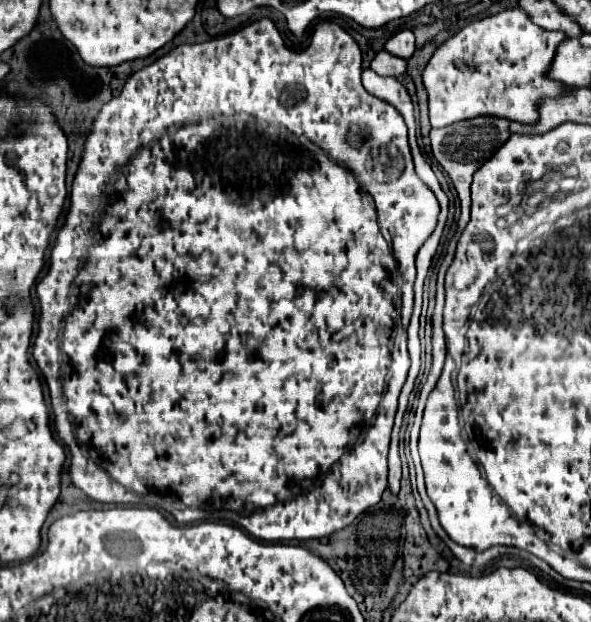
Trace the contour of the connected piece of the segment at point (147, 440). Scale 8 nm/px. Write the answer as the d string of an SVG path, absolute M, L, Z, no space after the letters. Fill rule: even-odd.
M263 17L263 19L259 19L259 21L253 21L253 23L249 23L249 25L245 25L245 27L241 27L241 29L239 29L239 31L235 31L235 33L229 33L229 35L225 35L225 37L219 37L219 39L211 39L211 41L205 41L205 42L203 42L203 43L193 43L193 45L189 45L189 43L185 43L185 45L179 45L179 47L175 47L175 49L173 49L173 51L171 51L171 53L167 53L167 55L163 55L163 57L161 57L161 59L157 59L157 61L155 61L155 63L151 63L151 65L147 65L147 67L143 67L143 69L141 69L141 71L135 71L135 73L133 73L133 75L131 75L131 77L129 77L129 79L127 79L127 83L125 83L125 87L123 87L123 91L121 91L121 93L119 93L119 95L117 95L117 97L115 97L115 99L111 99L111 101L109 101L109 103L105 103L105 105L103 105L103 109L101 109L101 111L99 111L99 115L97 115L97 117L95 117L95 121L93 121L93 129L91 129L91 133L89 133L89 135L87 135L87 139L85 139L85 145L83 145L83 155L81 155L81 165L79 165L79 169L77 169L77 175L75 175L75 179L73 179L73 184L72 184L72 191L71 191L71 194L70 194L70 207L69 207L69 213L67 213L67 217L65 217L65 223L63 223L63 227L61 227L61 231L59 231L59 235L57 235L57 241L55 241L55 245L53 245L53 249L51 249L51 265L49 265L49 271L47 271L47 275L45 275L45 276L44 276L44 277L43 277L43 278L42 278L42 280L41 280L41 281L40 281L40 282L39 282L39 284L36 284L36 286L35 286L35 287L36 287L36 293L37 293L37 296L38 296L38 299L39 299L39 304L40 304L40 314L39 314L39 332L38 332L38 333L37 333L37 339L35 339L35 347L33 347L33 357L35 357L35 361L37 361L37 363L39 363L39 367L41 367L41 369L43 369L43 375L45 375L45 381L47 381L47 385L49 385L49 397L51 397L51 408L52 408L52 414L53 414L53 422L54 422L54 428L55 428L55 431L57 431L57 435L59 435L59 439L61 439L61 441L63 441L63 443L65 443L65 445L67 445L67 447L68 447L68 448L69 448L69 451L71 451L71 467L69 467L69 475L71 475L71 481L73 481L73 485L75 485L75 487L79 487L79 489L83 489L83 493L87 493L87 495L89 495L89 497L91 497L91 499L93 499L93 501L99 501L99 503L113 503L113 505L121 505L121 503L129 503L129 505L141 505L141 501L137 501L137 499L135 499L135 495L131 495L131 491L133 491L133 493L137 493L137 495L139 495L139 497L151 497L151 499L155 499L155 497L157 497L157 499L161 499L161 501L165 501L165 503L171 503L171 505L177 505L177 503L183 503L183 505L185 505L185 507L207 507L207 509L213 509L213 511L221 511L221 509L223 509L223 511L227 511L227 513L223 513L223 515L225 515L225 517L227 517L227 519L231 519L231 523L235 523L235 525L239 525L239 527L243 527L243 529L245 529L245 531L247 531L247 533L249 533L249 535L253 535L253 537L257 537L257 539L261 539L261 541L289 541L289 539L301 539L301 541L305 541L305 539L321 539L321 537L329 537L329 535L333 535L333 533L335 533L335 531L341 531L341 529L345 529L345 527L347 527L347 525L351 525L351 523L353 523L353 521L355 521L355 519L357 519L357 517L359 517L359 515L361 515L361 513L363 513L363 511L367 511L367 509L369 509L369 507L373 507L373 505L377 505L377 503L379 503L379 501L381 501L381 495L383 495L383 491L385 491L385 489L387 489L387 449L389 449L389 435L391 435L391 427L393 427L393 417L395 417L395 411L397 411L397 397L399 397L399 391L401 391L401 385L403 385L403 381L405 381L405 377L407 377L407 369L409 369L409 353L407 353L407 335L405 335L405 331L407 331L407 325L409 325L409 321L407 321L407 319L409 319L409 317L411 317L411 311L413 311L413 291L401 291L401 293L403 293L403 295L401 295L401 297L403 297L403 309L401 309L401 321L403 321L403 325L405 325L405 327L403 327L403 329L401 329L401 333L399 333L399 341L395 341L395 349L393 349L393 363L391 363L391 337L393 337L393 329L395 329L395 319L397 319L397 303L399 303L399 289L397 289L397 287L395 287L395 279L397 279L397 263L399 263L399 271L401 271L401 275L403 275L403 279L411 279L411 277L405 277L405 275L415 275L415 255L417 255L417 251L419 251L419 247L421 247L421 245L423 245L423 243L425 243L425 239L427 239L427 237L429 237L429 235L431 235L431 231L433 231L433 229L435 229L435 223L437 223L437 215L439 215L439 203L437 203L437 199L435 199L435 195L433 195L433 191L431 191L431 189L429 189L429 187L427 187L427 185L423 185L423 181L421 181L421 179L419 179L419 177L417 177L417 175L415 175L415 167L413 167L413 159L411 159L411 151L409 151L409 143L407 143L407 125L405 125L405 123L403 123L403 117L401 117L401 115L399 115L399 111L395 111L395 107L393 107L393 106L392 106L392 105L390 105L390 104L389 104L389 103L387 103L387 102L386 102L386 101L381 101L381 99L375 99L375 97L373 97L373 95L369 95L369 93L367 93L367 91L365 91L365 87L363 87L363 85L361 85L361 51L359 51L359 45L357 45L357 43L355 43L355 39L353 39L353 37L351 37L351 35L349 35L349 33L347 33L347 31L345 31L345 29L343 29L343 27L339 27L339 24L337 24L337 23L336 23L336 22L334 22L334 21L332 21L332 20L322 20L322 21L320 21L320 22L319 22L319 23L317 23L317 25L315 25L315 29L313 29L313 37L311 37L311 43L309 43L309 45L307 45L307 47L305 47L305 49L303 49L303 51L297 51L297 53L295 53L295 51L291 51L291 49L289 49L289 47L285 47L285 41L283 41L283 39L281 39L281 35L279 35L279 31L277 31L277 27L275 27L275 25L273 25L273 21L271 21L271 19L269 19L269 17ZM383 137L389 137L389 143L381 143L381 139L383 139ZM379 227L381 227L381 231L389 231L389 235L391 235L391 243L393 243L393 251L395 251L395 257L393 257L393 255L391 255L391 249L389 249L389 245L387 245L387 241L385 241L385 237L383 237L383 235L381 235L381 231L379 231ZM83 247L87 247L87 259L85 259L85 261L83 261L83 263L81 263L81 265L79 265L79 271L77 271L77 275L75 275L75 263L79 263L79 255L83 255ZM83 455L87 455L87 457L89 457L89 461L87 461L87 463L83 463Z

